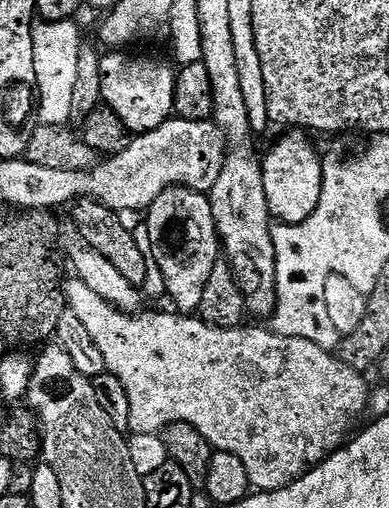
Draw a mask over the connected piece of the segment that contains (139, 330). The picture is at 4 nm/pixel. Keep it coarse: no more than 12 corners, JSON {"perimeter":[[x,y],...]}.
{"perimeter":[[67,281],[130,430],[192,424],[255,491],[342,449],[363,371]]}

